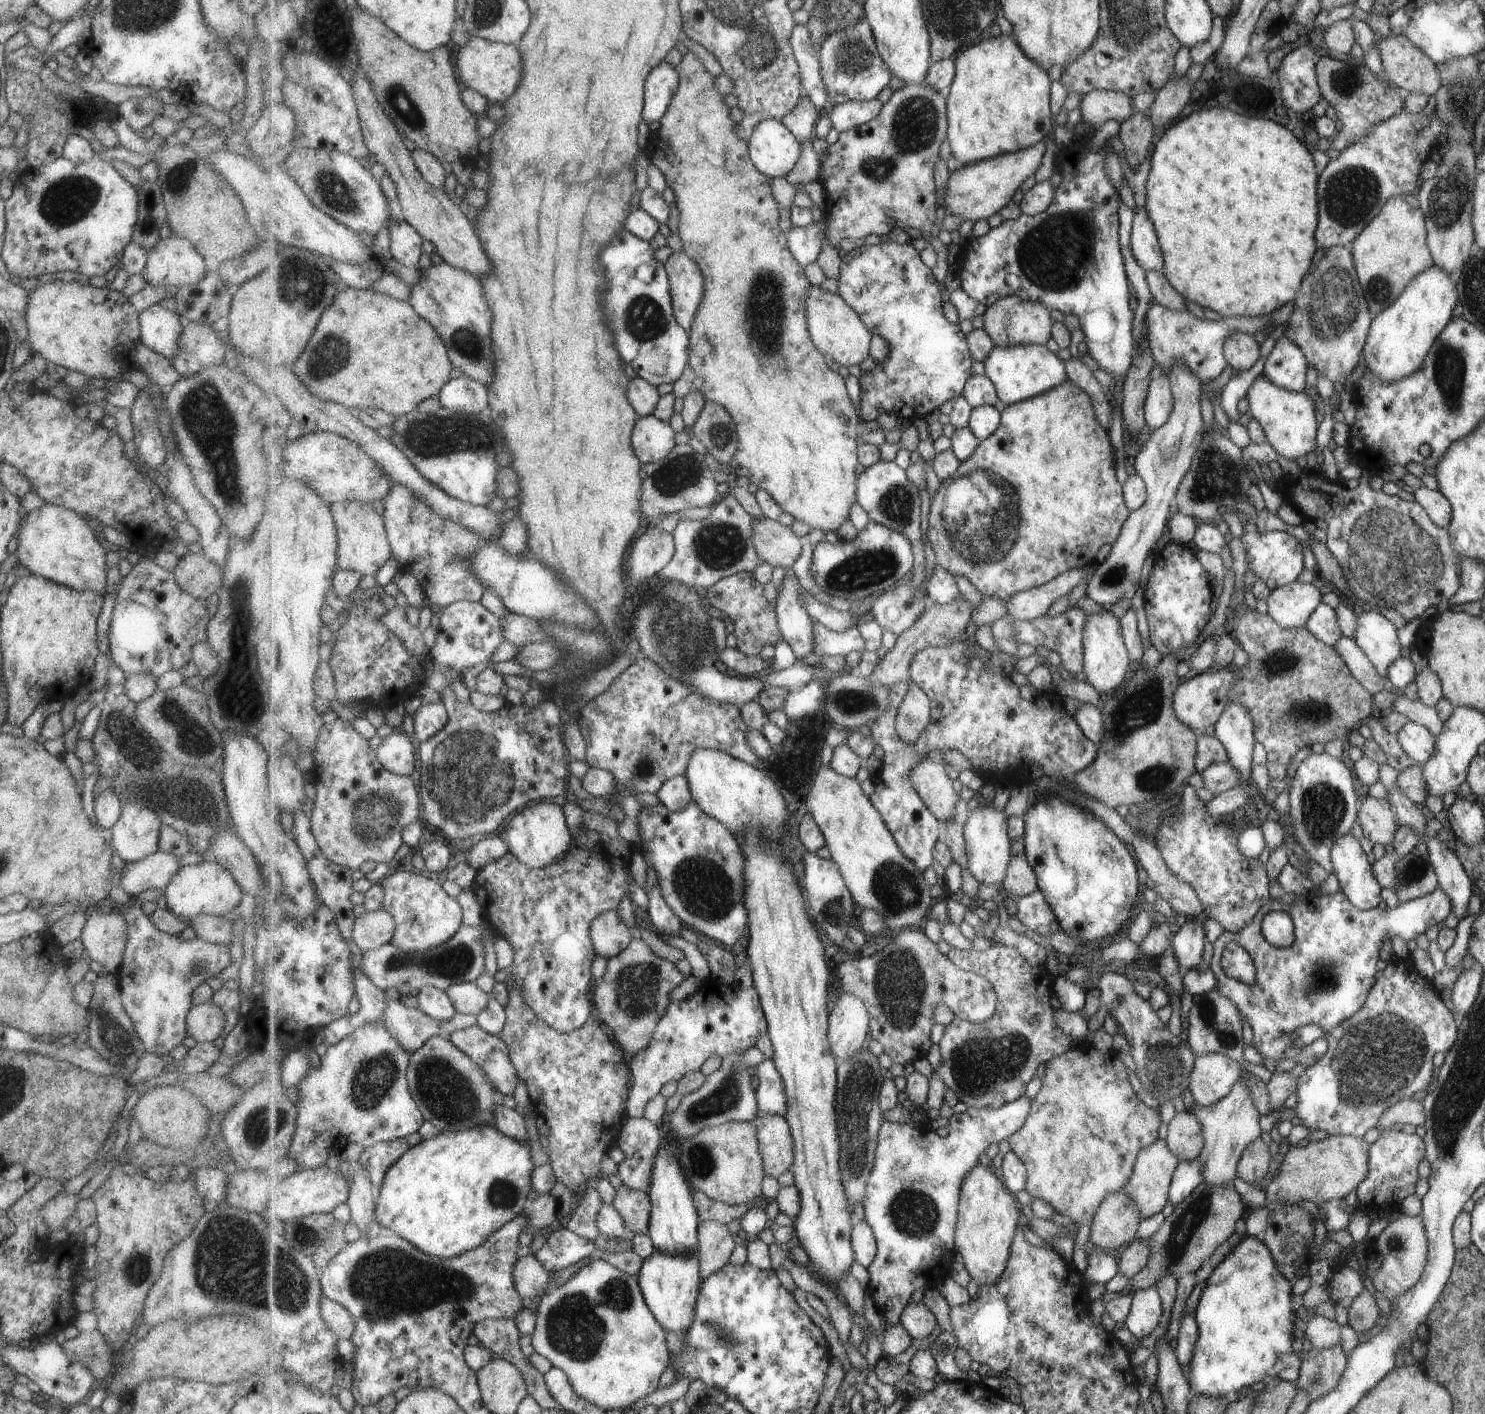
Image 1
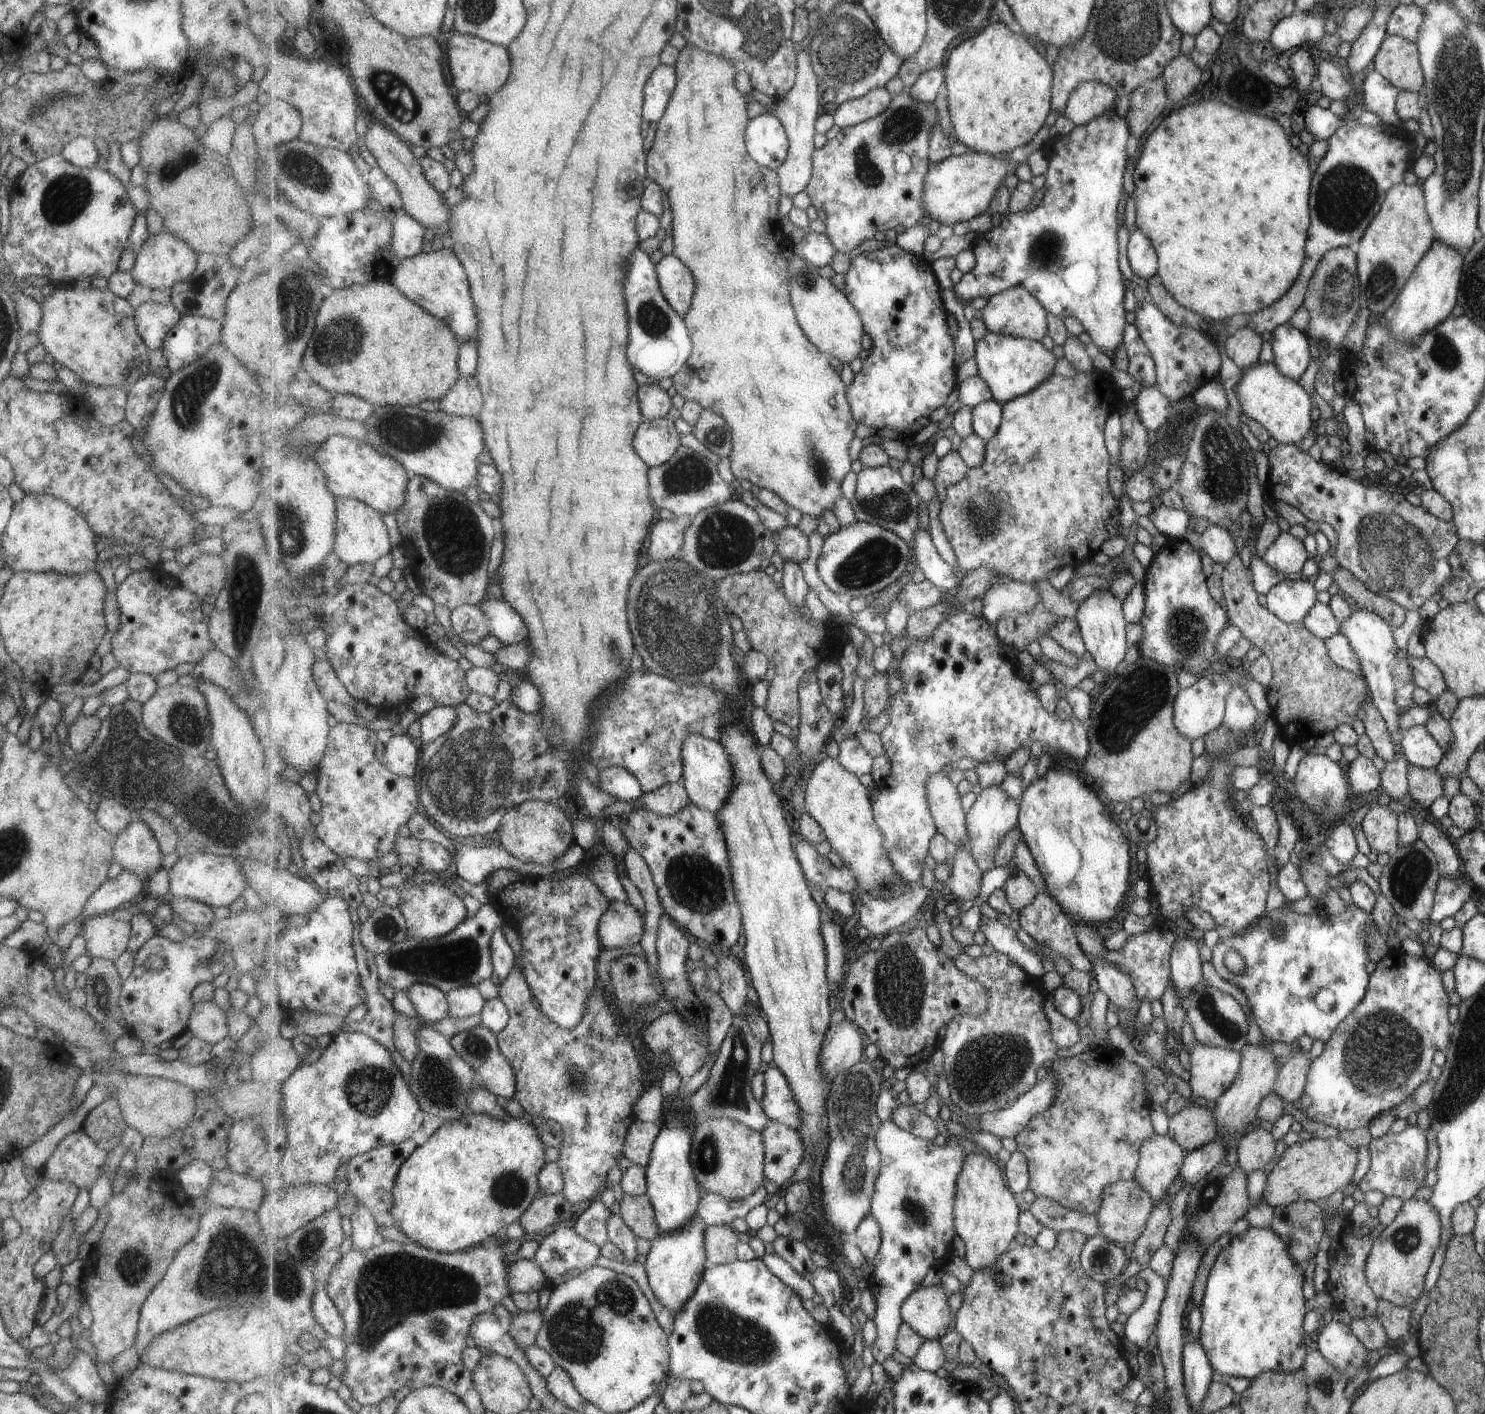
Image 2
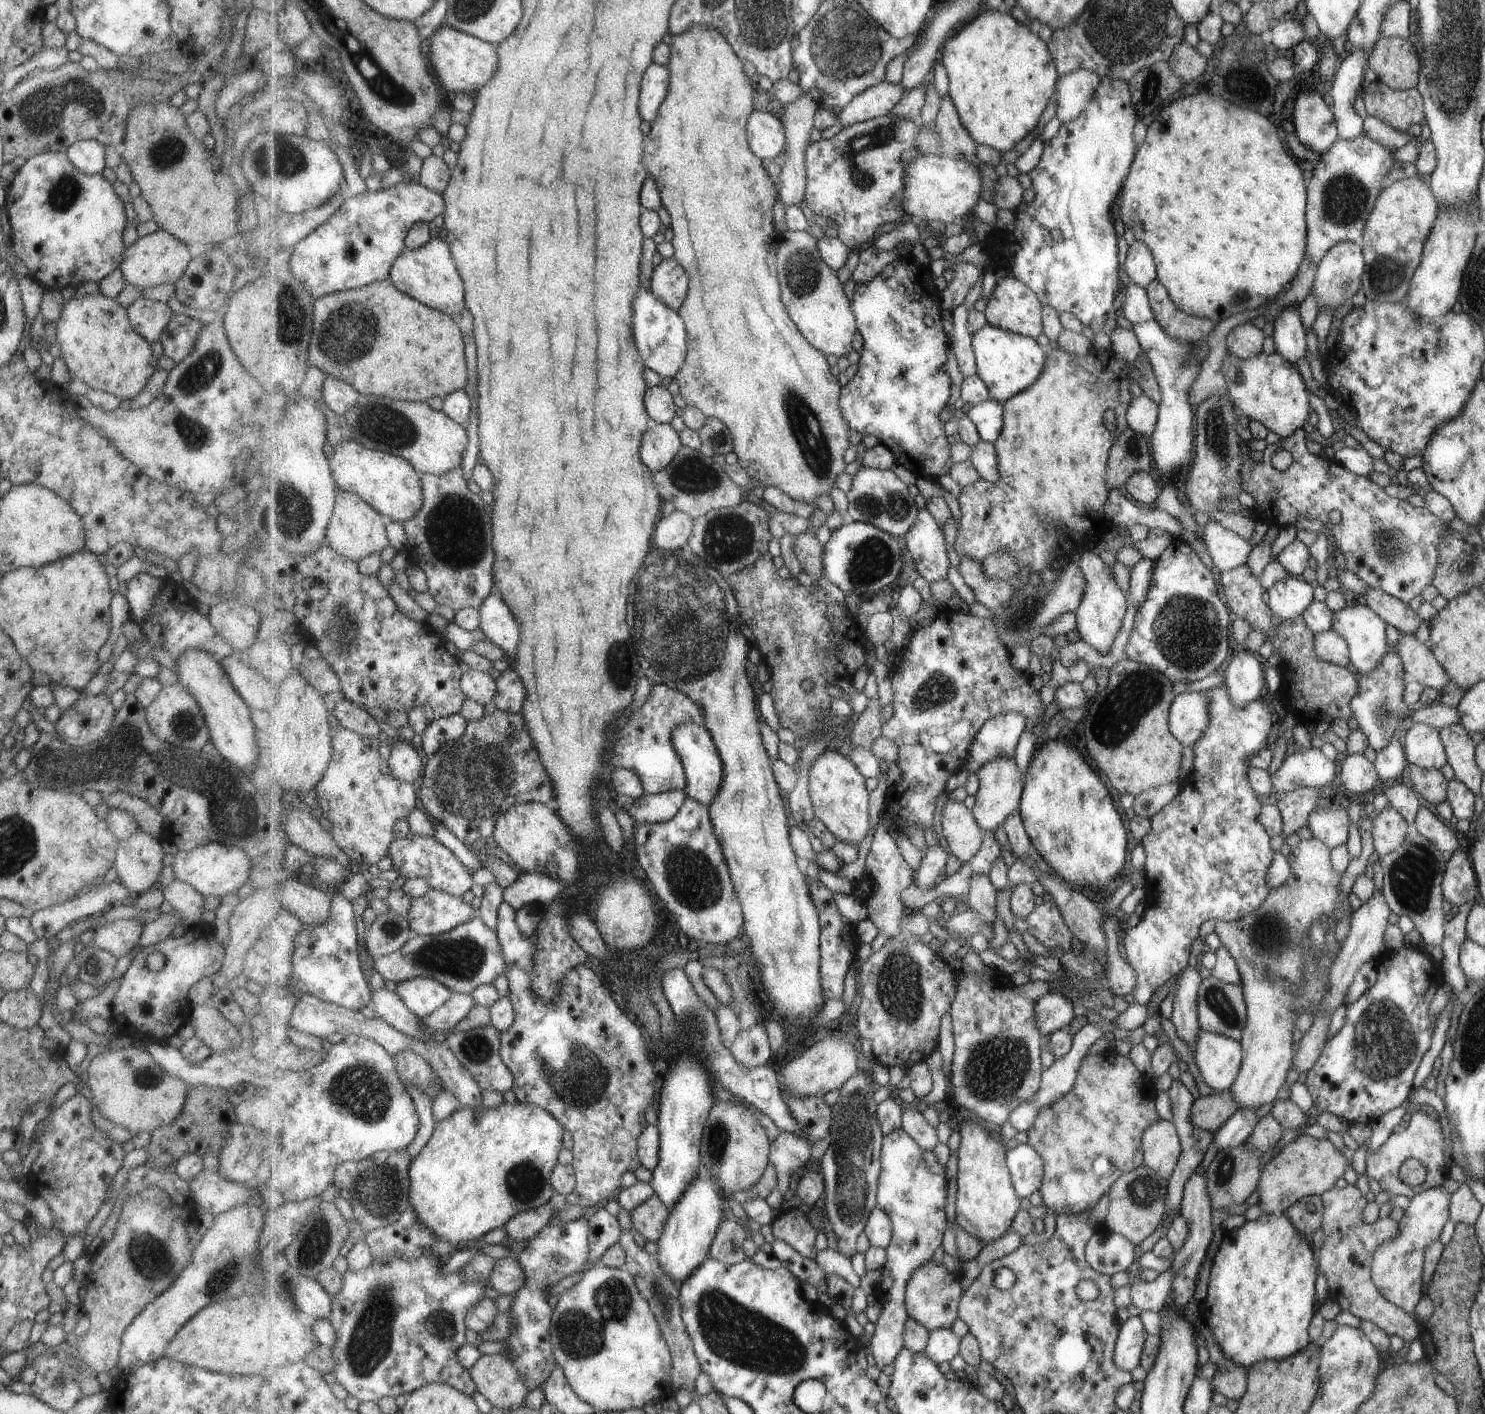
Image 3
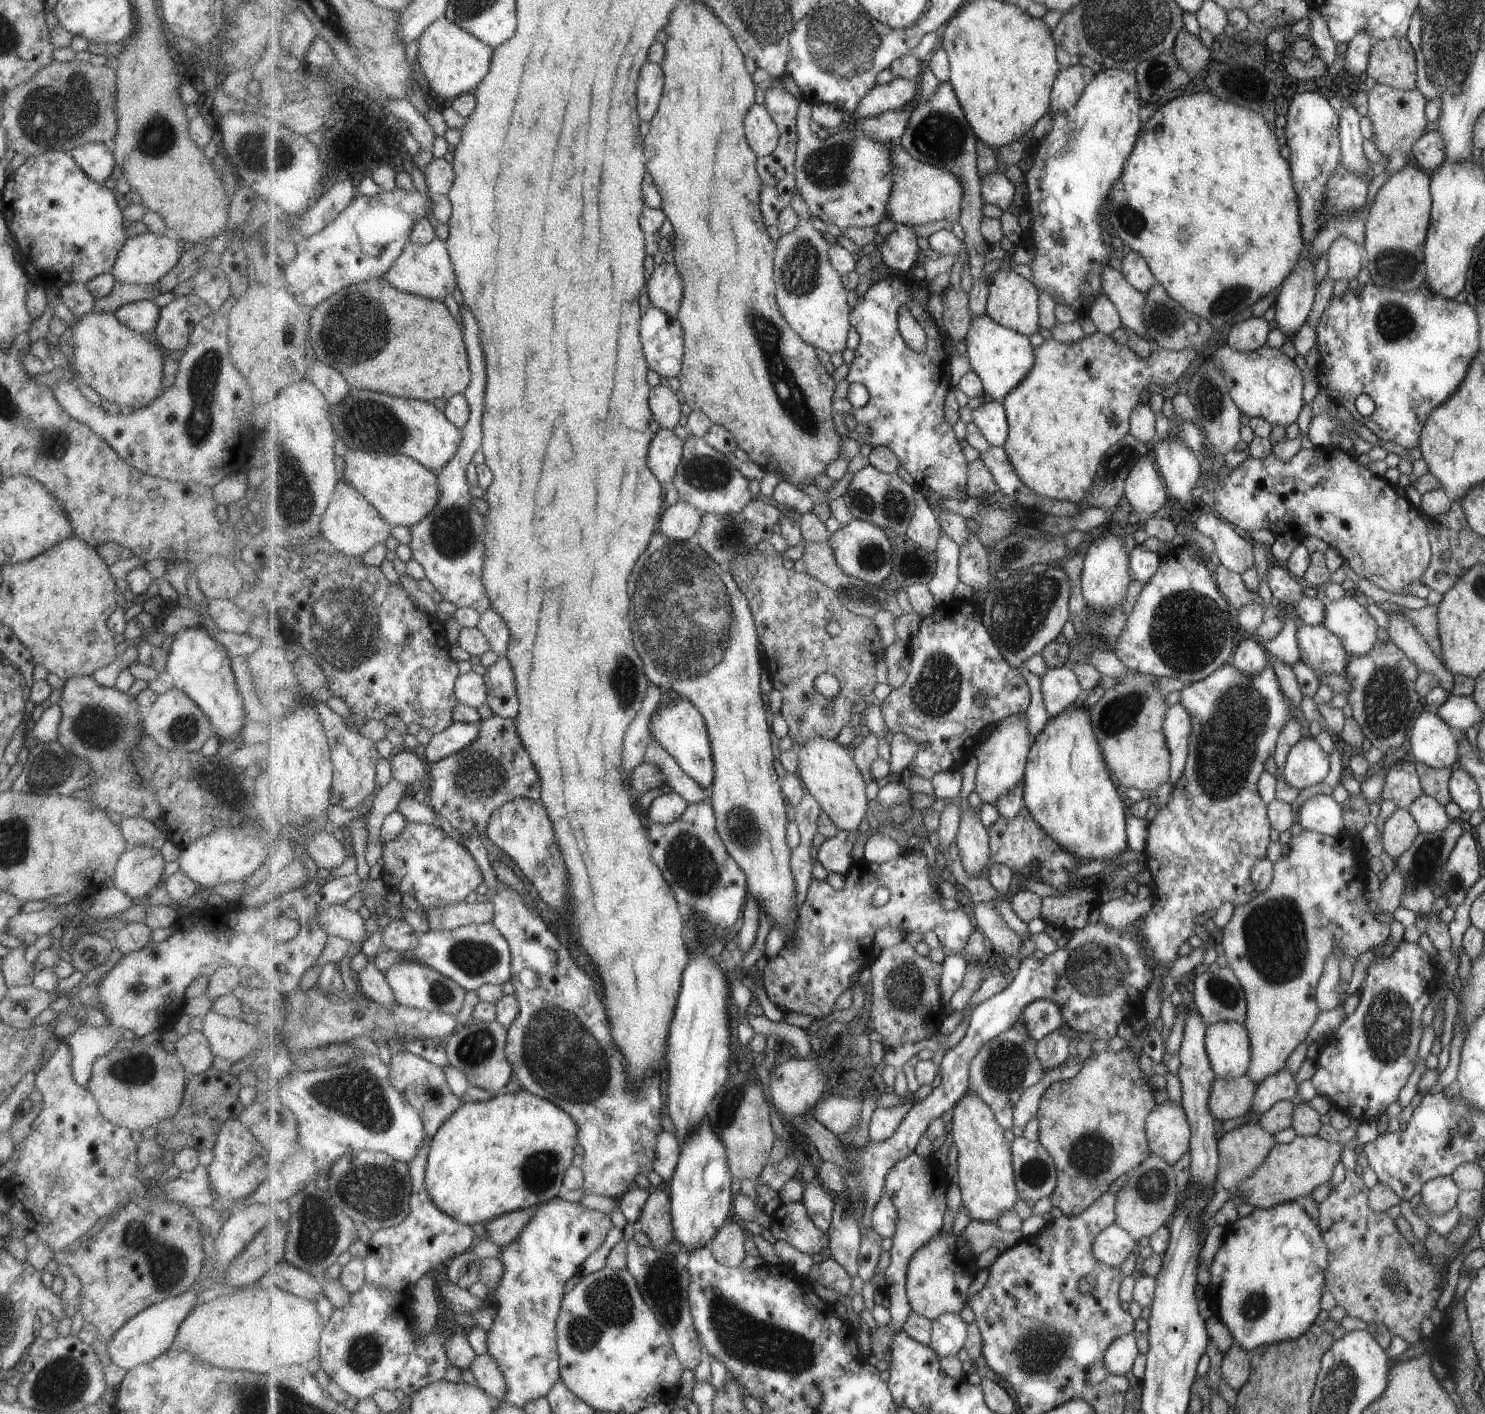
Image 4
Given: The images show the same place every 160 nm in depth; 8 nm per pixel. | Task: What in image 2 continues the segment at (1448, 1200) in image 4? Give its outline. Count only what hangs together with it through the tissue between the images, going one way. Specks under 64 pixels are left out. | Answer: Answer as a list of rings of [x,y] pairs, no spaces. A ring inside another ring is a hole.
[[[1402,1201],[1397,1216],[1371,1240],[1373,1244],[1367,1257],[1366,1275],[1371,1290],[1378,1298],[1393,1306],[1414,1307],[1431,1257],[1440,1243],[1440,1230],[1440,1218],[1431,1201]]]

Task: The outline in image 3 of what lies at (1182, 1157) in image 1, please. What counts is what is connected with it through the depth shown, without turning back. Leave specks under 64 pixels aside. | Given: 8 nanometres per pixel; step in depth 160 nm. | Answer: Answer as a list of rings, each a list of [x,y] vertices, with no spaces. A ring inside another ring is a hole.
[[[1230,1089],[1206,1096],[1199,1095],[1192,1102],[1190,1121],[1193,1126],[1213,1133],[1225,1124],[1238,1108]]]

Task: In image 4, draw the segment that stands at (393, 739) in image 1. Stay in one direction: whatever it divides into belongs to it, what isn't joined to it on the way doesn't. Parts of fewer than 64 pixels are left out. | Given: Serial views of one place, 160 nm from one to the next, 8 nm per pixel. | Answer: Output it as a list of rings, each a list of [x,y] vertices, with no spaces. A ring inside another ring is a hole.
[[[400,749],[390,757],[391,776],[405,786],[411,786],[417,780],[424,782],[427,776],[426,763],[413,750]]]

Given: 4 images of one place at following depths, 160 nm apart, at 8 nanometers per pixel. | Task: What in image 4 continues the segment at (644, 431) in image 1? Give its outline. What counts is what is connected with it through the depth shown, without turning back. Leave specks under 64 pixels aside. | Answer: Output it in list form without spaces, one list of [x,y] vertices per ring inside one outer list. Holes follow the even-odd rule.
[[[661,427],[652,438],[649,452],[651,470],[663,486],[671,484],[682,464],[685,441],[673,429]]]

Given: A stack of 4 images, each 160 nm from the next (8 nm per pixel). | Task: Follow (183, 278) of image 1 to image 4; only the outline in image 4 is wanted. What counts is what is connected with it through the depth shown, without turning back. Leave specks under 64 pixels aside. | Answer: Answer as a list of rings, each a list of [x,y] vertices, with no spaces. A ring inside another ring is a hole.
[[[149,232],[128,237],[116,254],[111,276],[116,281],[132,285],[154,283],[175,266],[185,246],[179,240]]]

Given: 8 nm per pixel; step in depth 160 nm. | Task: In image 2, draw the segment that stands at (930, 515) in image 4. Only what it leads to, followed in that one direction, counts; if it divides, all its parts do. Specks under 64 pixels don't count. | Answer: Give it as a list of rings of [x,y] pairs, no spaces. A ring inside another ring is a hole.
[[[923,526],[918,528],[912,548],[917,566],[923,569],[927,581],[943,589],[944,593],[959,586],[961,580],[955,576],[953,567],[939,552],[930,529]]]

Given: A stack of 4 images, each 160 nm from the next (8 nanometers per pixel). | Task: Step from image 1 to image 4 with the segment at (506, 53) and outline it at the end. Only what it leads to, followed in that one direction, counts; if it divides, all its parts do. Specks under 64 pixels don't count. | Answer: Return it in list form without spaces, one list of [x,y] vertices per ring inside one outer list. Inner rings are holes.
[[[443,16],[435,21],[419,38],[417,61],[429,85],[443,98],[457,98],[463,93],[477,90],[479,83],[489,74],[493,48],[475,35],[463,30],[456,22]]]

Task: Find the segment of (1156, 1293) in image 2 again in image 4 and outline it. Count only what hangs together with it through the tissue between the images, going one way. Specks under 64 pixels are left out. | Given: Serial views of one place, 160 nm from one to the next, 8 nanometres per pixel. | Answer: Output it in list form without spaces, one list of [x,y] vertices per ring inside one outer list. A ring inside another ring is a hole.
[[[1131,1332],[1111,1342],[1105,1350],[1103,1364],[1112,1375],[1124,1375],[1130,1371],[1133,1359],[1137,1356],[1138,1346]]]

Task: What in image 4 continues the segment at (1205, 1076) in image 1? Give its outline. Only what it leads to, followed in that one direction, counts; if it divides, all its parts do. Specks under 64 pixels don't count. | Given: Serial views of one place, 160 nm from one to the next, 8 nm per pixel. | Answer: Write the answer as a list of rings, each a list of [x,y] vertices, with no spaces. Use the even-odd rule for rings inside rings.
[[[1243,1023],[1207,1024],[1204,1049],[1211,1070],[1219,1078],[1241,1077],[1250,1064],[1250,1039]]]

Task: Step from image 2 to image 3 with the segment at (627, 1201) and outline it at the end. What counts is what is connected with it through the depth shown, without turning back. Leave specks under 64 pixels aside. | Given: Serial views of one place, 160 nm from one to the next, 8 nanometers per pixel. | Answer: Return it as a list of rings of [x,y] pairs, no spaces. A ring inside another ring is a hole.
[[[655,1193],[631,1214],[632,1229],[637,1230],[647,1241],[658,1242],[666,1229],[671,1207]]]

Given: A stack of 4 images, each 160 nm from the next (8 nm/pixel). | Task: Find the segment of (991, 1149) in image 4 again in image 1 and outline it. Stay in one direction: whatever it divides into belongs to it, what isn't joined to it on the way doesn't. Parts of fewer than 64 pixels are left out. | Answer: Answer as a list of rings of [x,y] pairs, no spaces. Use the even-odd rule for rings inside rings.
[[[980,1163],[963,1181],[960,1199],[956,1250],[979,1286],[997,1284],[1006,1272],[1016,1232],[1024,1221],[1021,1206],[999,1172]]]

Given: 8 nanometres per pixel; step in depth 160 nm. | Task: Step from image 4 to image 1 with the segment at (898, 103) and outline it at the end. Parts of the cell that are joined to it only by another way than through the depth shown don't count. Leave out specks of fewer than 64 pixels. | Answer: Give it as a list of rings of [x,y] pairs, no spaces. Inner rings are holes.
[[[878,98],[870,101],[847,101],[831,106],[826,114],[840,134],[877,118],[882,113],[883,105]]]

